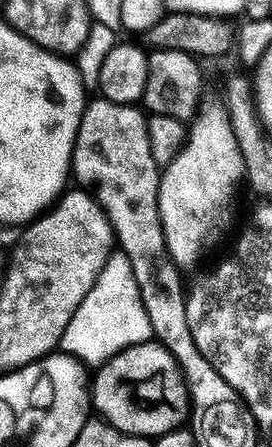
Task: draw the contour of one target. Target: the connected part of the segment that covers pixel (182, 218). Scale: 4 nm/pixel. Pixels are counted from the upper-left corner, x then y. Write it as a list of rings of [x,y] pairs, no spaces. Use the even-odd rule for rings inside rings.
[[[200,98],[187,127],[187,139],[169,165],[162,168],[157,189],[157,209],[165,245],[177,268],[197,266],[207,251],[222,241],[223,234],[231,227],[235,194],[245,183],[244,169],[245,161],[237,137],[233,137],[233,125],[222,98]]]

